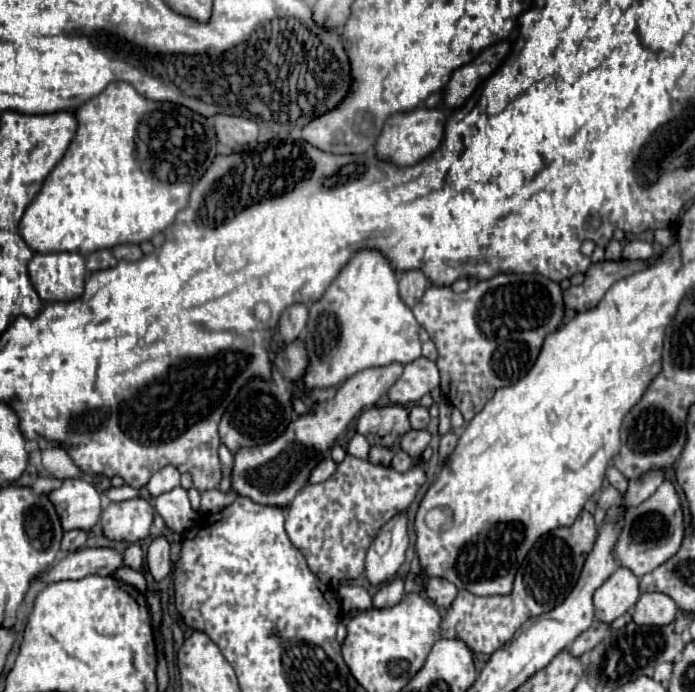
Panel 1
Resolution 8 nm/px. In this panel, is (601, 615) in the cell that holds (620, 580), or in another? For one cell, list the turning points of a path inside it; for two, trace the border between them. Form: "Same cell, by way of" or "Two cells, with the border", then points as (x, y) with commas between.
Same cell, by way of (612, 582), (606, 617)

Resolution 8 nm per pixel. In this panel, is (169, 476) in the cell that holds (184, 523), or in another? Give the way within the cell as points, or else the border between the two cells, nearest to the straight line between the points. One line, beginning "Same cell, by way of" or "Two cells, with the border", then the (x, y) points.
Two cells, with the border (152, 500), (156, 499), (158, 496), (160, 496), (160, 494), (165, 494), (166, 492), (170, 492), (170, 490), (173, 490), (174, 488), (181, 486)

